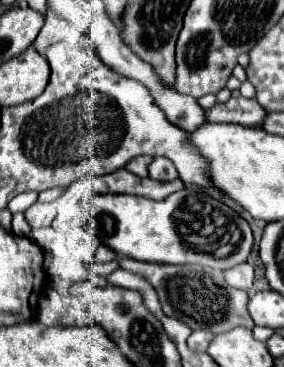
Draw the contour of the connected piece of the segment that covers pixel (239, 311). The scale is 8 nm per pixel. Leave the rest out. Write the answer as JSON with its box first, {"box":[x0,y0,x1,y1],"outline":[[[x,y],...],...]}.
{"box":[120,257,254,333],"outline":[[[130,257],[120,259],[120,267],[146,279],[158,293],[162,309],[166,315],[186,323],[190,329],[210,329],[212,333],[226,333],[234,327],[252,329],[254,321],[246,309],[248,295],[246,291],[226,285],[224,271],[210,269],[202,265],[158,265],[142,263]]]}

